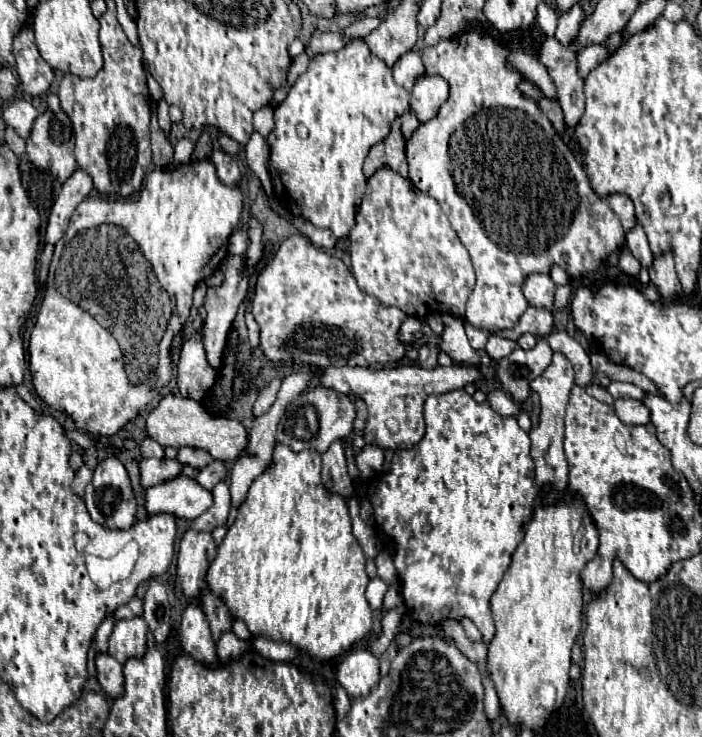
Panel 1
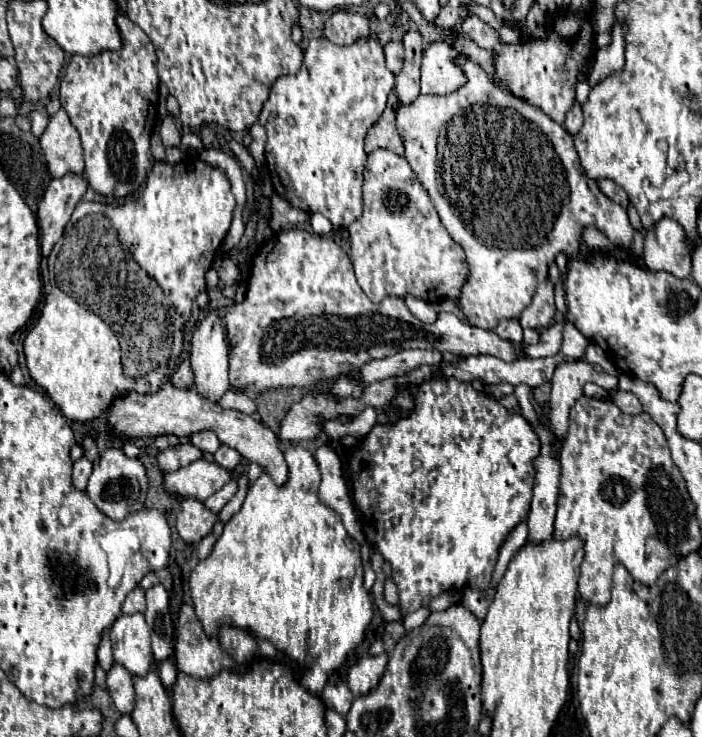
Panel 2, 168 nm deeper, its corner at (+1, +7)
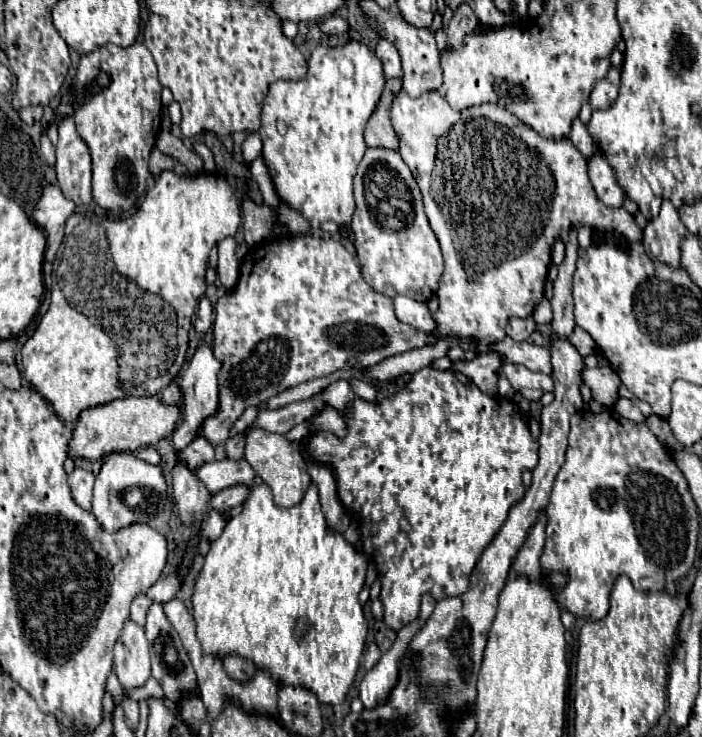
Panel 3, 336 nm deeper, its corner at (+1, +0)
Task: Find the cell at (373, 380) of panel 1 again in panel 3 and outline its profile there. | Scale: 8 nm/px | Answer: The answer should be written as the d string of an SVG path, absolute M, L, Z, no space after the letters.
M503 363L499 373L503 373L509 379L509 383L513 385L513 389L529 401L539 401L543 393L553 391L553 381L551 381L549 375L531 371L525 365Z

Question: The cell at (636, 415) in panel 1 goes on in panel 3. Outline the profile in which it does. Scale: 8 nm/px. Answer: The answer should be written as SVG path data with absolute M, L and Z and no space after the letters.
M621 397L621 399L615 403L615 411L617 411L621 417L629 419L629 421L635 421L635 423L643 423L643 421L645 421L645 415L639 411L639 407L637 407L631 399Z

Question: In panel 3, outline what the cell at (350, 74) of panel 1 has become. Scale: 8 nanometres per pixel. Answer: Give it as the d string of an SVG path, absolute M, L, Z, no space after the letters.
M349 41L341 47L315 47L305 79L277 81L269 89L259 129L263 161L277 195L311 223L311 233L325 221L347 225L353 215L353 175L367 149L363 129L383 85L385 75L377 55L363 43Z

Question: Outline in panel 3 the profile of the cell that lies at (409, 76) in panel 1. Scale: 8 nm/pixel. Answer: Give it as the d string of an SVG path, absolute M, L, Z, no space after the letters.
M379 39L377 47L375 47L375 53L377 53L377 57L383 63L385 77L401 77L403 75L401 59L399 59L397 47L393 47L393 43L389 43L387 39Z

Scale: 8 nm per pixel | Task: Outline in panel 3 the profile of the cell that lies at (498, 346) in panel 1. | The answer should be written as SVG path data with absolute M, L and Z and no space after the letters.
M525 317L525 319L511 319L507 323L507 335L515 341L527 341L531 337L531 333L537 329L537 323L533 321L533 317Z

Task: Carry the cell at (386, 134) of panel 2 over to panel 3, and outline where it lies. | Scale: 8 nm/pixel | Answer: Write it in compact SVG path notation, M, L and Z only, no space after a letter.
M387 79L379 105L373 111L373 115L365 127L365 143L369 147L397 149L397 135L391 127L391 117L389 117L389 107L391 107L393 95L397 95L397 91L401 91L401 79Z

